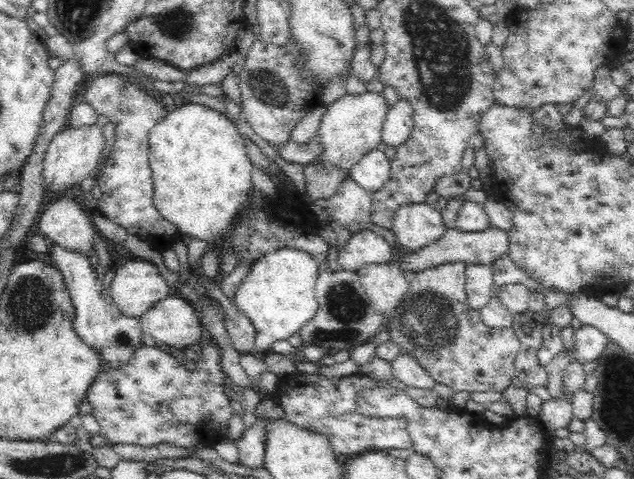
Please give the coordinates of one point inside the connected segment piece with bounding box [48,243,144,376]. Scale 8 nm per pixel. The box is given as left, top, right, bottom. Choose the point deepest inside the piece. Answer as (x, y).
(115, 337)

